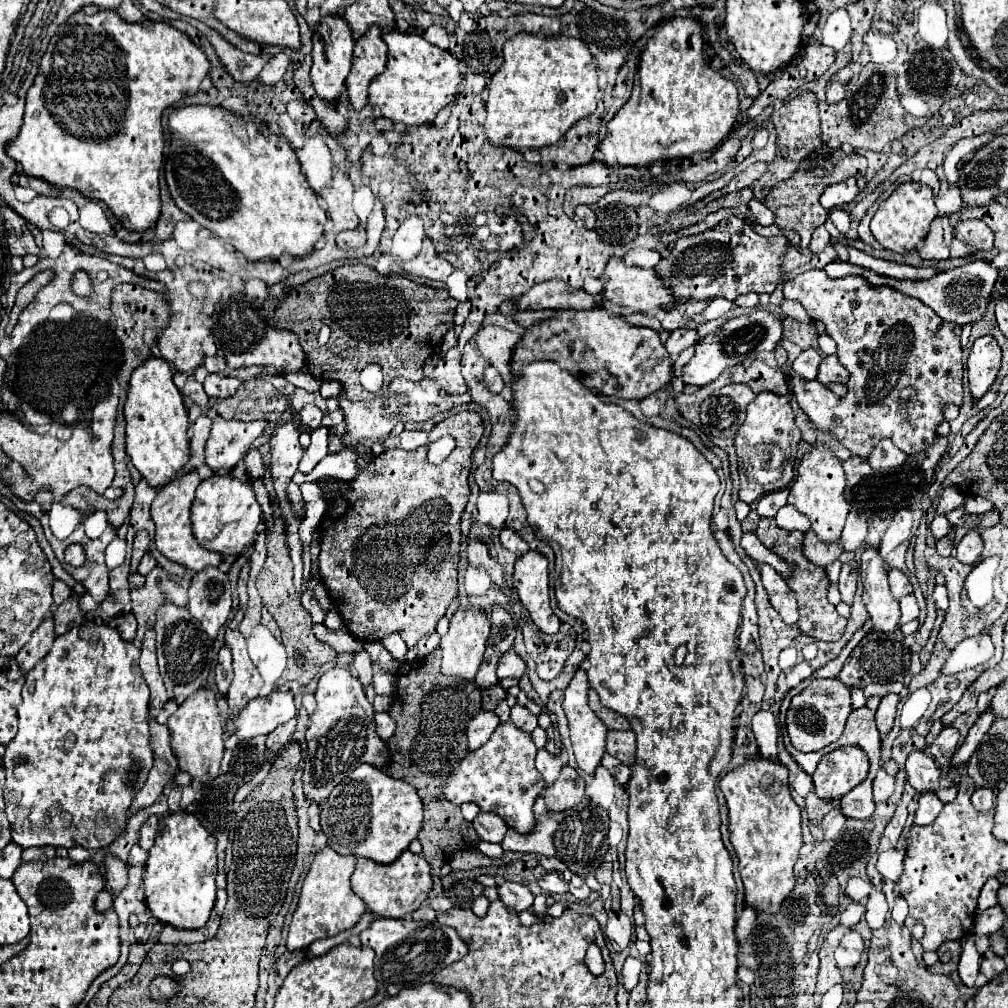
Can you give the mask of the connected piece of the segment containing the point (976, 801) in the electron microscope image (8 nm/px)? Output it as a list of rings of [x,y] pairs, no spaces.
[[[976,788],[972,794],[972,804],[980,812],[990,812],[994,808],[994,792],[990,788]]]

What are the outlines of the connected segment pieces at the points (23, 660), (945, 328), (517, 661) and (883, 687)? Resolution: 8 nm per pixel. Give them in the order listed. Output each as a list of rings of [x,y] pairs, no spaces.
[[[50,610],[46,620],[32,634],[32,640],[16,654],[18,666],[24,670],[24,674],[28,674],[38,664],[38,660],[46,656],[52,642],[54,642],[54,628],[52,628],[52,610]]]
[[[808,270],[794,278],[786,278],[784,298],[800,302],[812,320],[822,320],[828,336],[838,344],[840,350],[844,350],[844,358],[860,358],[860,386],[846,398],[836,398],[836,394],[816,382],[800,380],[796,372],[788,374],[792,382],[790,392],[796,394],[796,400],[806,416],[820,430],[832,432],[846,450],[862,458],[868,458],[874,444],[878,444],[882,438],[890,438],[906,454],[928,450],[938,438],[936,426],[942,422],[942,406],[948,402],[960,406],[964,398],[962,344],[960,336],[954,334],[954,324],[938,320],[938,316],[934,316],[926,304],[910,296],[902,296],[888,286],[870,286],[862,276],[832,280],[824,270]]]
[[[510,648],[510,652],[506,652],[502,656],[502,660],[498,662],[498,670],[496,670],[496,676],[502,680],[502,678],[508,678],[508,676],[516,676],[520,678],[526,670],[526,664],[524,660]]]
[[[872,682],[864,688],[864,696],[880,696],[881,698],[889,693],[899,694],[904,685],[901,682]]]

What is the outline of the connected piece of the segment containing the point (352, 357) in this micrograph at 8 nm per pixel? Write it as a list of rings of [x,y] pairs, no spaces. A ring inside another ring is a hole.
[[[344,264],[332,272],[326,272],[302,286],[286,290],[286,298],[278,304],[274,326],[290,328],[306,354],[306,368],[316,380],[336,380],[342,384],[342,396],[348,400],[370,400],[374,394],[360,386],[358,374],[368,364],[380,364],[384,370],[384,388],[392,378],[404,376],[408,380],[422,380],[422,366],[426,358],[442,342],[442,336],[454,328],[452,316],[458,302],[444,288],[430,288],[416,284],[414,280],[400,276],[398,282],[376,282],[378,272],[364,264]]]

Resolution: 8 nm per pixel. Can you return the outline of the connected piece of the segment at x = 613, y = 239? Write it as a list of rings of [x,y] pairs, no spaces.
[[[608,204],[596,210],[596,232],[606,244],[626,244],[638,236],[638,216],[630,206]]]

